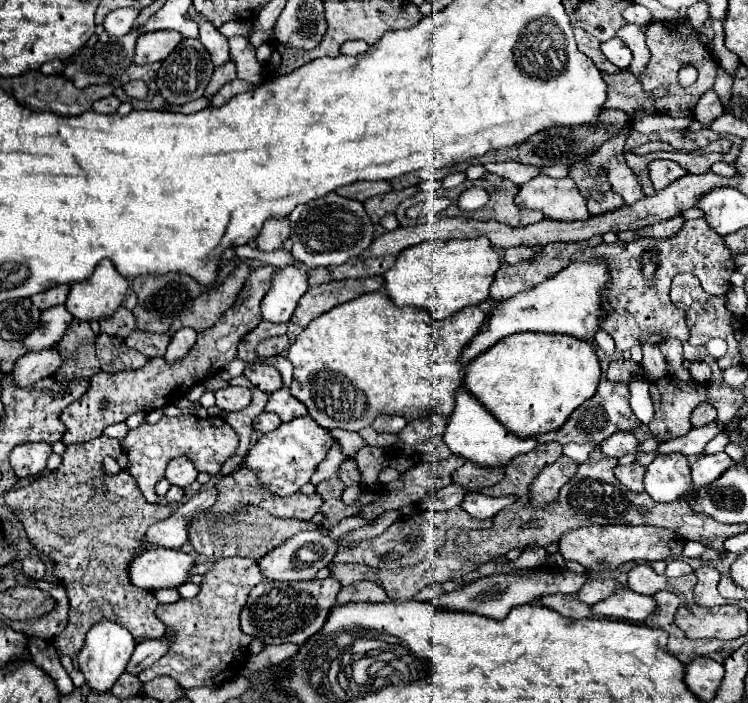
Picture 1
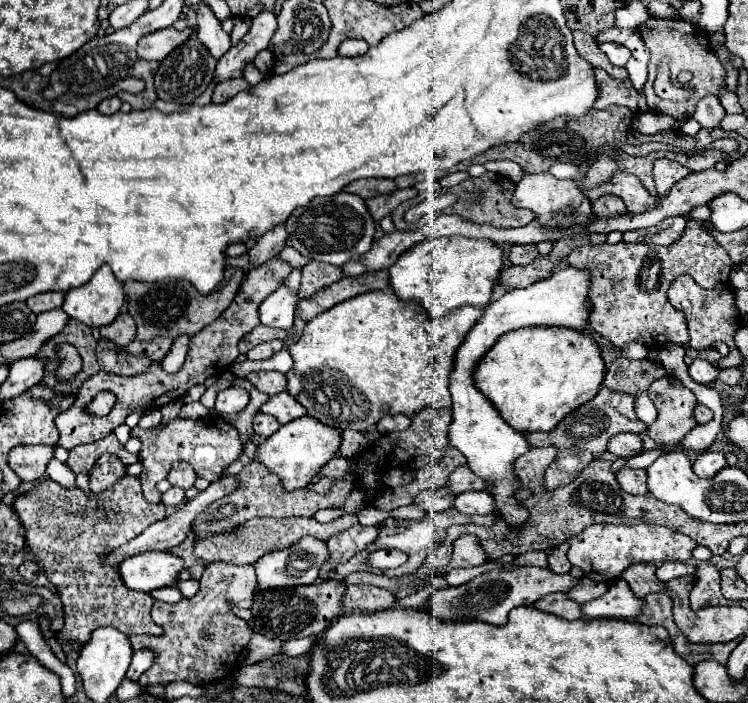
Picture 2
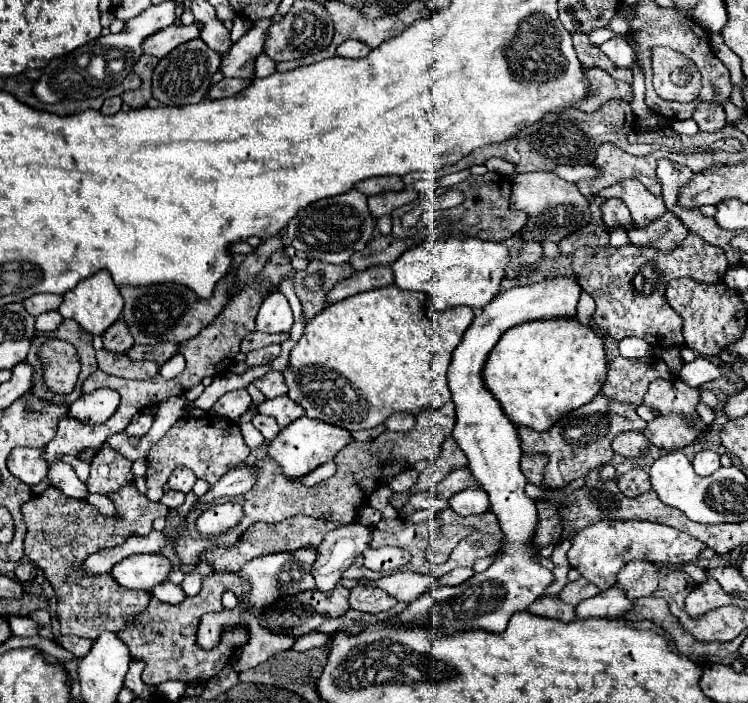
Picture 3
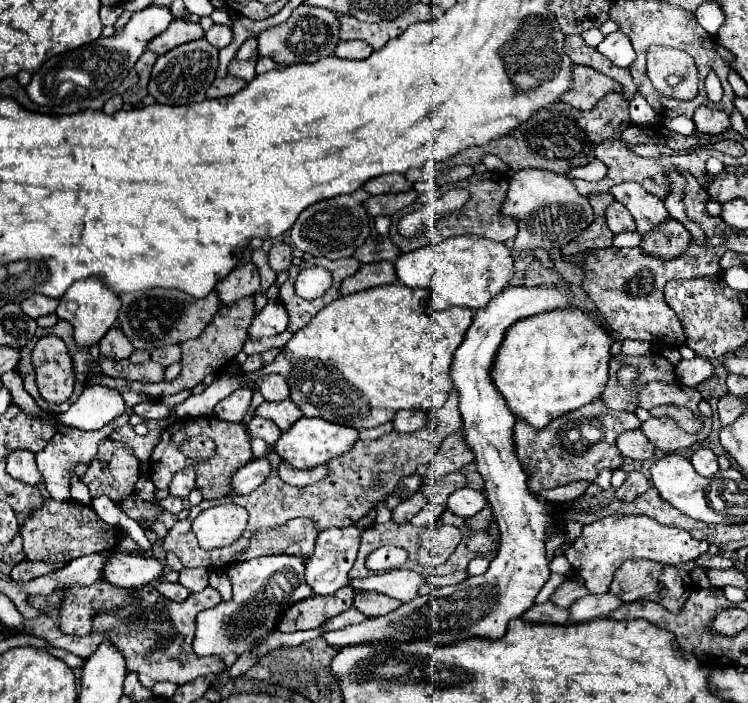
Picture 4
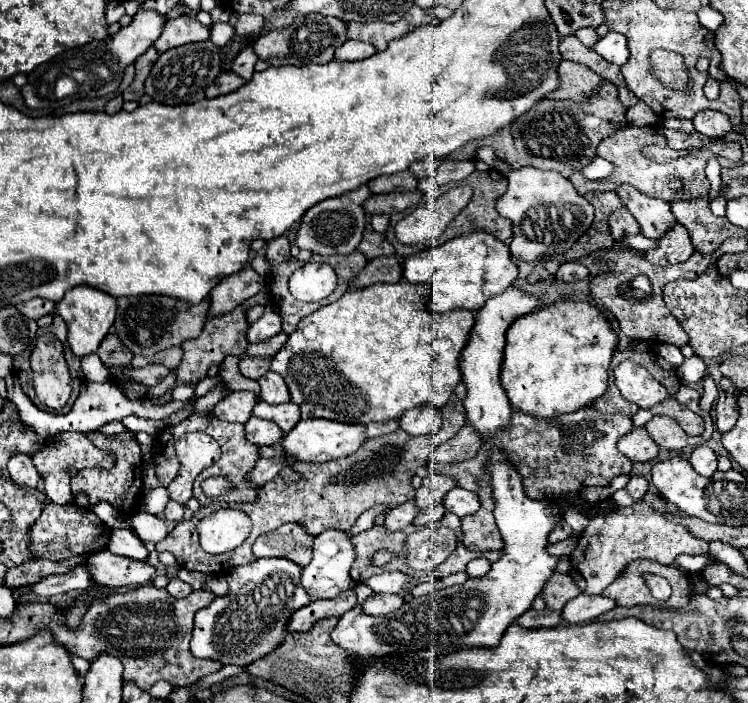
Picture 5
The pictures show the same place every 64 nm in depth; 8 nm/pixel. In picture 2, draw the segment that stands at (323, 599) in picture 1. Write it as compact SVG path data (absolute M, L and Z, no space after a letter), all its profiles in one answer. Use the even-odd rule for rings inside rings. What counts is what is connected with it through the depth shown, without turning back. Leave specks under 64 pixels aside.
M328 580L322 584L310 584L310 586L296 586L296 588L280 588L280 590L264 590L254 594L252 604L252 620L248 622L248 628L252 632L264 634L272 640L294 640L294 638L306 638L306 636L318 636L322 634L328 624L342 612L340 598L344 594L346 586L338 580Z

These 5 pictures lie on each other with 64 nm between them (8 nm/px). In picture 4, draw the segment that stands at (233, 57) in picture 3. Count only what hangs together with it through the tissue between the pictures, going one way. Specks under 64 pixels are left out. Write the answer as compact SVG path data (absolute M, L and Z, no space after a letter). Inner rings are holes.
M246 38L242 42L242 46L238 48L236 56L230 60L228 74L250 82L256 76L256 72L254 72L256 60L258 60L258 40L256 38Z

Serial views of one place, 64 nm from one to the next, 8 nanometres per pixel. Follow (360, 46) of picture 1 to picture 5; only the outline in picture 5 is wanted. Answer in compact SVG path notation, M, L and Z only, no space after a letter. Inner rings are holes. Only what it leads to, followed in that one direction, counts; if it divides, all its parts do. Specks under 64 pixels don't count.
M346 40L338 50L336 50L336 60L364 60L368 56L372 56L376 52L376 48L368 42L360 42L360 40Z

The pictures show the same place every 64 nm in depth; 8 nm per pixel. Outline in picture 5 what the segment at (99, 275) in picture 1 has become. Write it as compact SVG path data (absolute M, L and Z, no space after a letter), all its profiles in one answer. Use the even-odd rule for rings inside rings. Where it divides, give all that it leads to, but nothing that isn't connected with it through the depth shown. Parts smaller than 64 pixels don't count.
M82 284L80 288L74 288L74 290L70 288L64 294L64 300L60 300L60 304L56 304L56 314L60 314L64 318L64 322L68 324L68 342L70 342L72 352L82 358L86 354L96 352L100 342L108 334L110 326L114 324L116 298L108 296L106 292L100 292L98 288L88 288L86 284Z

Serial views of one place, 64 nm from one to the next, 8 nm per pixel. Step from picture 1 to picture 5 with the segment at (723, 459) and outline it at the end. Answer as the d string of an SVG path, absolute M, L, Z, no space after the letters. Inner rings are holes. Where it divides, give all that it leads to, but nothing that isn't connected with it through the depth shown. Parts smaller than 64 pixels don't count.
M698 446L694 448L692 456L690 456L690 464L694 466L694 470L700 474L700 476L712 476L716 472L716 454L708 448L708 446Z

